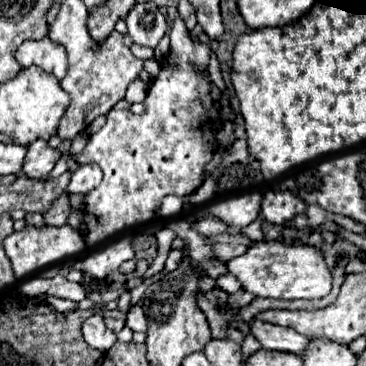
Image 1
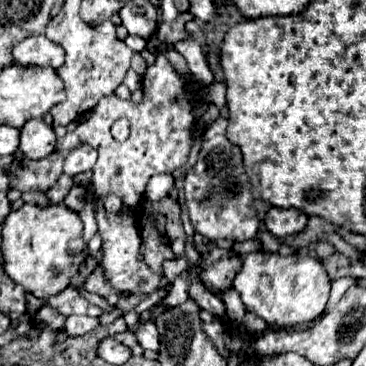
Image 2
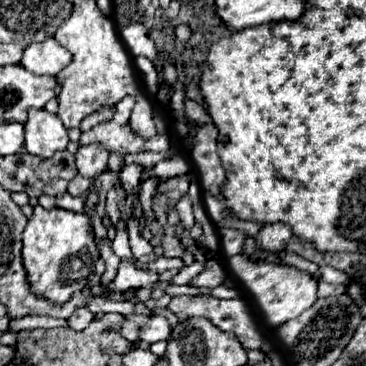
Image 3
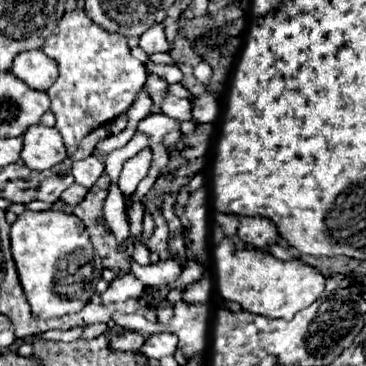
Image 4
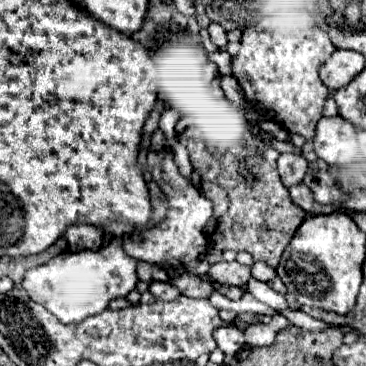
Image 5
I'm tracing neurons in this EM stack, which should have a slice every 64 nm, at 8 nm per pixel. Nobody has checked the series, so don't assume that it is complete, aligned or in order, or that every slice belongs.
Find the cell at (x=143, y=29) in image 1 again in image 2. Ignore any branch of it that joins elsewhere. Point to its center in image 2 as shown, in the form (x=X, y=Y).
(x=138, y=16)

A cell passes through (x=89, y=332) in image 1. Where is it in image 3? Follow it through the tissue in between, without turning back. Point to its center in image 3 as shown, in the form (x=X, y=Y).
(x=137, y=361)

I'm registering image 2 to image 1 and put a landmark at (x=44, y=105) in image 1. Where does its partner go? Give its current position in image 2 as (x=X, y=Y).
(x=40, y=90)

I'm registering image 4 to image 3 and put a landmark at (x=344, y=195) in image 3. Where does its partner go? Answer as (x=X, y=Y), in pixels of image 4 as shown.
(x=340, y=198)

